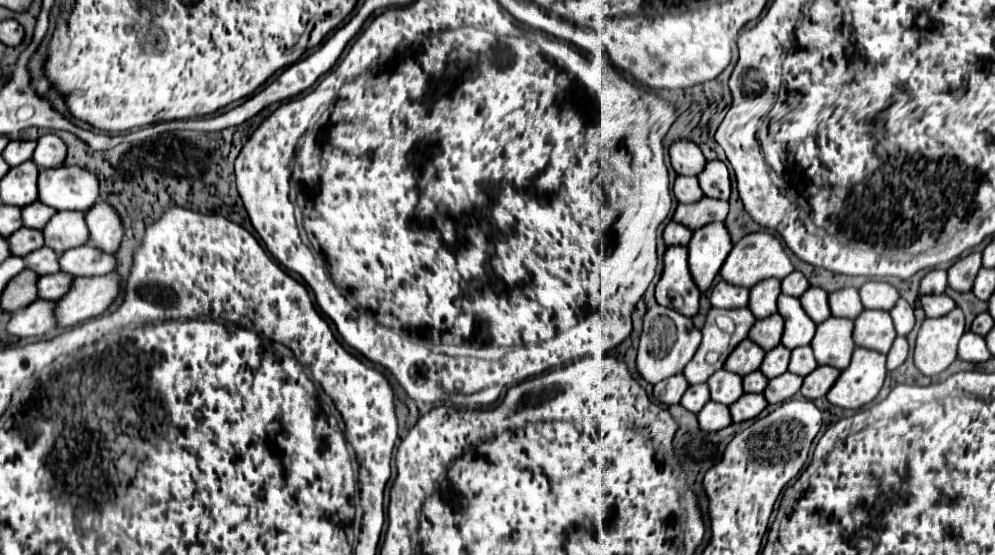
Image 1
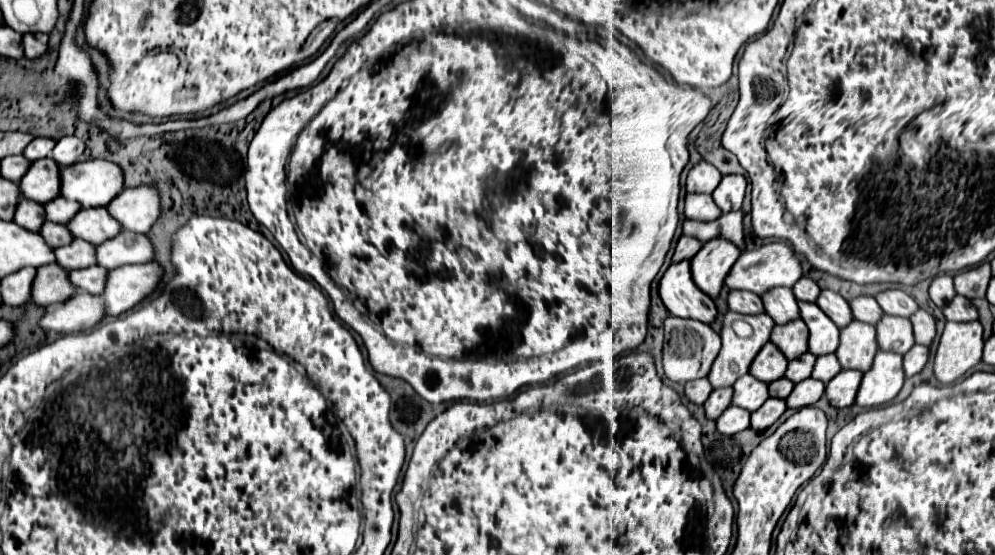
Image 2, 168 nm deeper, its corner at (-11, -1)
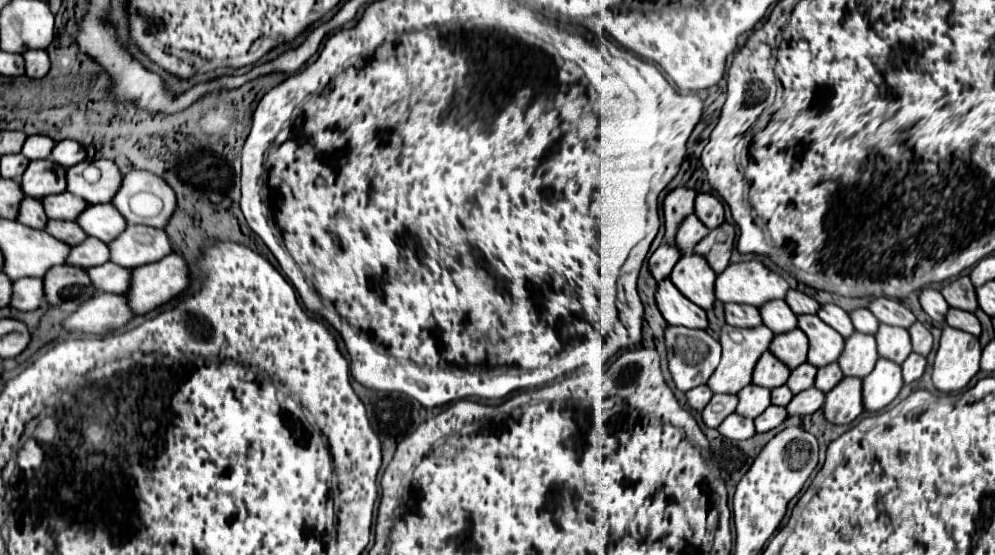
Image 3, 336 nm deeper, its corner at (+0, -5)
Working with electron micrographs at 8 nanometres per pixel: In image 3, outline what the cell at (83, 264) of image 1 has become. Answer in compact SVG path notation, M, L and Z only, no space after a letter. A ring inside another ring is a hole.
M127 225L127 229L109 243L111 261L129 269L155 263L171 253L171 239L157 227Z

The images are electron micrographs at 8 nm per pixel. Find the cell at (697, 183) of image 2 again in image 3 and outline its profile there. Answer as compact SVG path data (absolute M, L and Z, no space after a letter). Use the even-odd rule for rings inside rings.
M681 187L681 189L675 189L671 191L667 197L665 197L665 203L663 203L663 213L665 213L665 235L663 235L663 243L671 243L675 233L677 233L677 225L693 213L693 199L695 199L695 191L693 189L687 189L687 187Z

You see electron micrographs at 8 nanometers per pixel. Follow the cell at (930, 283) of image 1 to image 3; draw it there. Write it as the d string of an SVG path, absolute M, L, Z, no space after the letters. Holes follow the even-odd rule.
M923 289L923 291L919 293L919 301L921 301L923 311L925 311L931 319L935 319L935 321L939 321L939 323L945 323L945 313L947 313L949 305L947 305L945 297L943 297L939 291L935 291L935 289Z

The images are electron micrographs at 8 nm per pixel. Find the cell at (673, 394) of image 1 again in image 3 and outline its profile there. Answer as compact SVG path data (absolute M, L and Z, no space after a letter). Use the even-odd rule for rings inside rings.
M701 385L701 387L691 389L691 391L687 393L689 405L691 405L693 409L697 409L697 411L703 411L705 405L711 401L711 397L713 397L713 393L711 393L711 389L709 389L707 385Z

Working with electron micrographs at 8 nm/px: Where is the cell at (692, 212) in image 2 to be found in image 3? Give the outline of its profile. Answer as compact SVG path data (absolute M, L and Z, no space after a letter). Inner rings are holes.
M689 215L685 217L681 223L679 223L679 229L677 229L677 237L675 237L675 247L677 251L681 251L681 255L689 255L691 249L709 233L709 229L699 223L699 219L695 215Z

